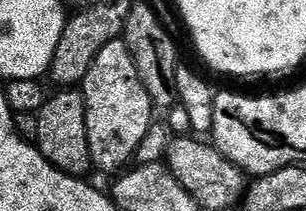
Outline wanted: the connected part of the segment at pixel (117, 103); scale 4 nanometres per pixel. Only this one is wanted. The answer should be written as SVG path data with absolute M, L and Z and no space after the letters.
M126 41L110 42L101 48L101 52L97 52L89 72L83 77L81 93L87 109L87 135L92 163L103 170L122 171L134 159L141 140L145 140L153 125L153 103Z

